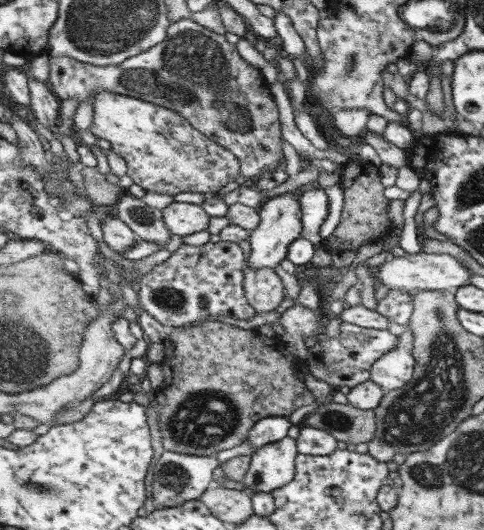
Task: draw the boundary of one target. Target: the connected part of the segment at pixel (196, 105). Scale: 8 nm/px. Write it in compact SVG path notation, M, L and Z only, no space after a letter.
M191 18L182 19L169 26L168 36L159 45L130 57L119 65L93 65L70 57L49 56L50 72L46 81L60 100L74 98L78 102L84 102L91 98L91 94L95 94L94 98L91 98L94 100L98 93L111 91L176 110L201 130L201 133L232 150L240 158L240 175L254 179L256 176L274 172L284 160L281 121L279 106L263 73L255 69L251 63L247 63L237 48L236 44L231 44L225 39L225 35L207 29Z

